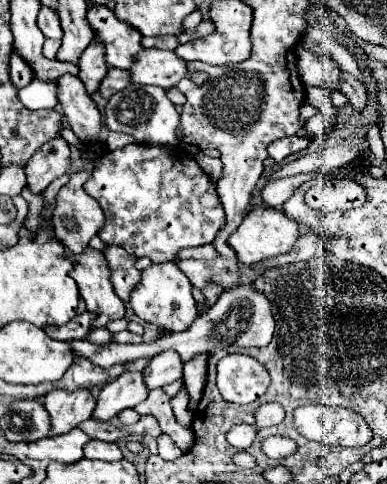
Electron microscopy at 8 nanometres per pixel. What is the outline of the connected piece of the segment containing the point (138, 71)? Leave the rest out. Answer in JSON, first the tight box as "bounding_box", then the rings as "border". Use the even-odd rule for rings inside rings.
{"bounding_box":[130,49,188,89],"border":[[[142,49],[130,67],[130,83],[156,85],[162,89],[170,89],[186,73],[188,73],[186,61],[176,57],[174,51]]]}

